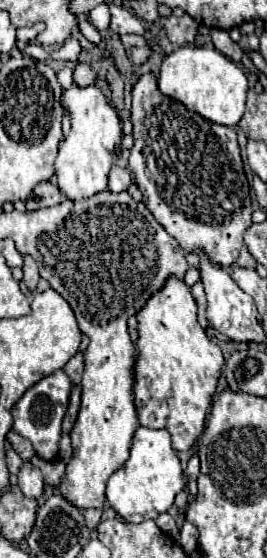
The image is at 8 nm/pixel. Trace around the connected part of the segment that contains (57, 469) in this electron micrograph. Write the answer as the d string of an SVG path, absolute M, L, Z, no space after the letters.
M35 455L30 462L41 470L46 484L50 486L58 486L60 484L66 470L66 464L63 461L46 461Z

